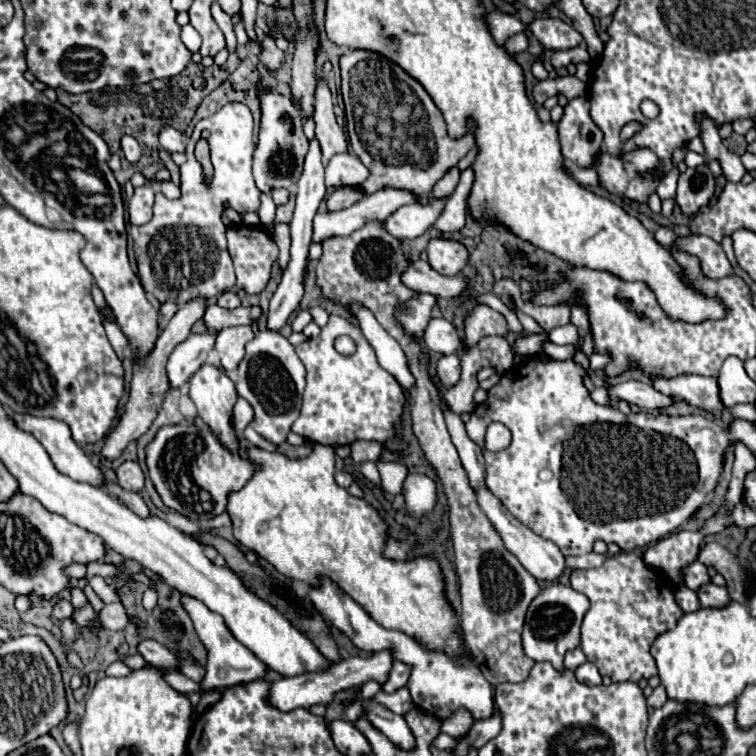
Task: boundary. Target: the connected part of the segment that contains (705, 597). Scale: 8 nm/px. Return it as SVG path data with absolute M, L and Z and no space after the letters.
M713 583L703 585L703 587L697 591L697 595L699 595L703 607L727 607L727 605L731 603L727 589L725 589L725 587L717 587L717 585L713 585Z

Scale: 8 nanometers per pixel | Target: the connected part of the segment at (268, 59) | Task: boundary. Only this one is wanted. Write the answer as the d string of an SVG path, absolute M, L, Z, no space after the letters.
M269 36L261 43L261 51L259 51L259 65L267 71L279 71L281 65L285 61L283 51L279 51L275 41Z

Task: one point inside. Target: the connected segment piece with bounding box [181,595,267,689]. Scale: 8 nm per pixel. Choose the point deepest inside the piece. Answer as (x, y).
(229, 663)

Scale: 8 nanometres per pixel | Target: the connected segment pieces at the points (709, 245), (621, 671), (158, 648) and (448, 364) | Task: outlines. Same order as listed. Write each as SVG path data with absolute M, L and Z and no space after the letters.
M703 235L679 237L679 239L675 241L675 245L677 245L681 251L687 251L687 253L691 253L691 255L697 255L697 257L701 259L703 273L709 275L709 277L713 277L713 279L734 274L731 263L729 263L729 259L725 257L721 245L715 243L715 241L709 239L709 237L703 237Z
M619 553L615 557L607 557L605 565L587 571L571 571L571 587L583 593L591 607L585 613L581 625L581 649L585 651L587 661L595 663L599 673L611 677L611 681L641 681L657 675L655 659L651 657L649 649L651 643L665 633L669 627L675 627L677 619L683 615L683 609L675 601L675 583L669 583L665 575L655 571L653 567L645 565L639 553Z
M143 639L139 641L137 645L137 653L147 661L147 663L153 663L157 667L167 667L167 669L173 669L177 665L177 657L173 655L171 649L163 647L161 643L153 641L153 639Z
M445 355L437 363L437 377L443 387L453 387L461 377L461 363L457 355Z

